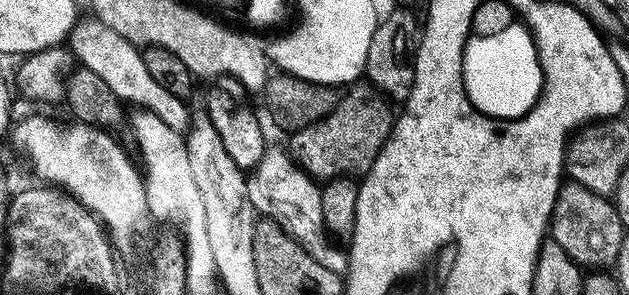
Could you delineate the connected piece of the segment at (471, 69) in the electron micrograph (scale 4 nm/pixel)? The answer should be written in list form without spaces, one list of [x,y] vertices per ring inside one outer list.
[[[516,22],[504,33],[477,39],[471,45],[464,62],[468,97],[472,100],[473,106],[484,116],[489,116],[491,120],[520,120],[539,104],[540,97],[544,95],[543,63],[539,58],[536,37],[529,29],[527,32],[520,24],[524,25]]]

